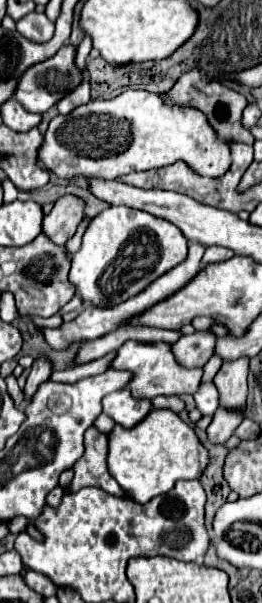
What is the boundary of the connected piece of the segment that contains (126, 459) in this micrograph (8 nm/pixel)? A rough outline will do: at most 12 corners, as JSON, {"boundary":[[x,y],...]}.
{"boundary":[[151,409],[107,441],[109,473],[135,503],[199,479],[193,427]]}

